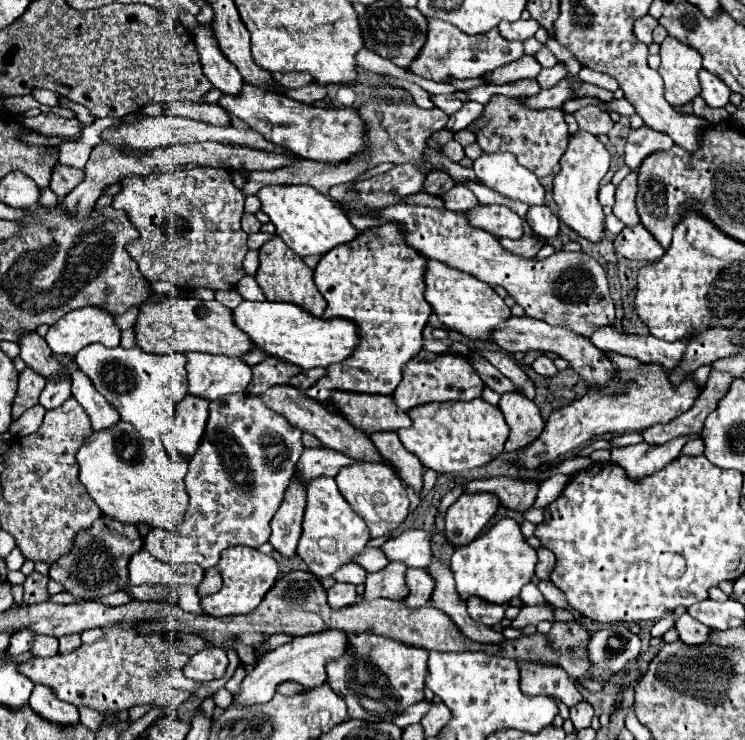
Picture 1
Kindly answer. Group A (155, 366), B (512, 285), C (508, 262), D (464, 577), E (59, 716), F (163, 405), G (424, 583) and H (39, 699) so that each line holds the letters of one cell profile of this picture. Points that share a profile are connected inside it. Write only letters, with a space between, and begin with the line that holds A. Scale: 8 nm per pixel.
A F
B C
D
E H
G

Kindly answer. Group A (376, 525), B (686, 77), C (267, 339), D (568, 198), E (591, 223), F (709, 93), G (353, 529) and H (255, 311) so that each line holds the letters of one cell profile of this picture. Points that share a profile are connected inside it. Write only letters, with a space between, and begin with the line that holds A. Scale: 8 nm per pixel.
A
B
C H
D E
F
G

